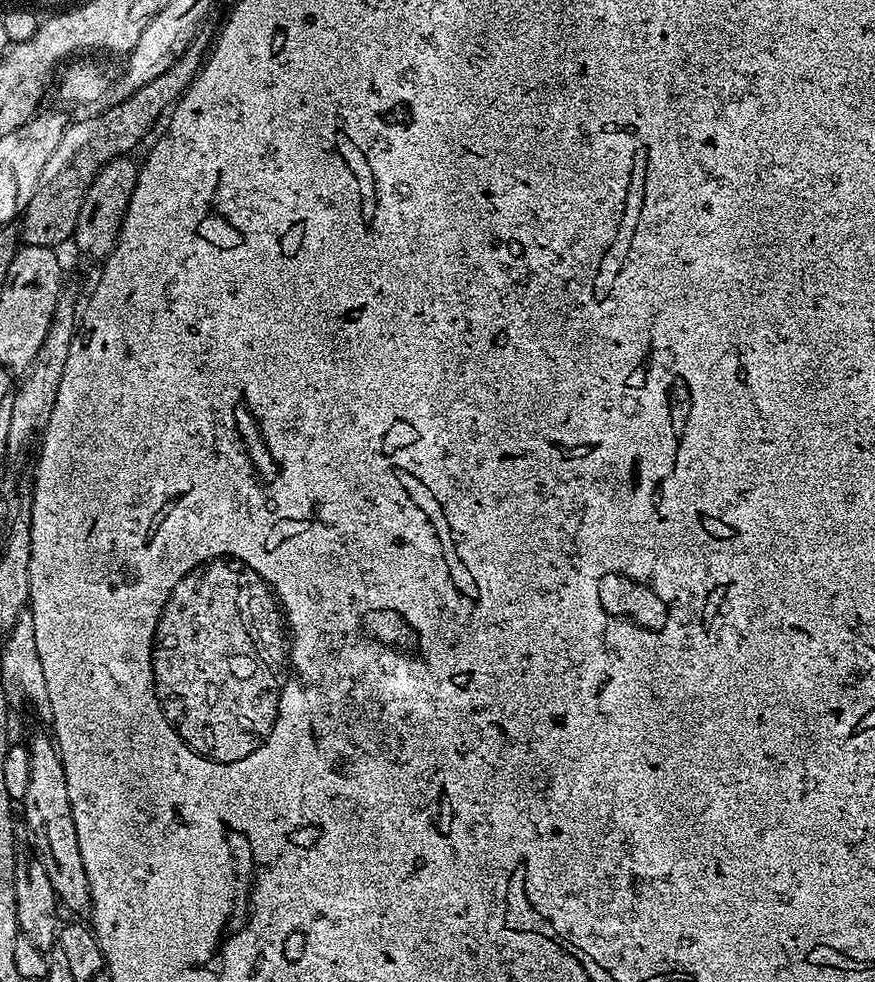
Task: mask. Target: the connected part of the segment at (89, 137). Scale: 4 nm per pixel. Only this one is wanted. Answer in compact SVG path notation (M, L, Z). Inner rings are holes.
M197 32L192 45L184 51L182 58L178 58L178 62L174 62L174 66L170 66L170 70L166 70L166 74L158 74L158 78L142 86L142 90L134 90L130 98L120 104L105 107L105 112L100 112L97 116L88 116L85 120L73 119L69 123L66 134L62 134L58 147L54 149L54 154L50 154L46 167L38 177L34 198L30 198L24 207L18 224L18 232L24 244L56 250L59 249L59 244L64 244L67 240L69 243L75 237L82 202L96 175L112 160L132 154L147 138L156 119L160 115L163 117L196 80L210 48L210 36L208 40L206 32Z

